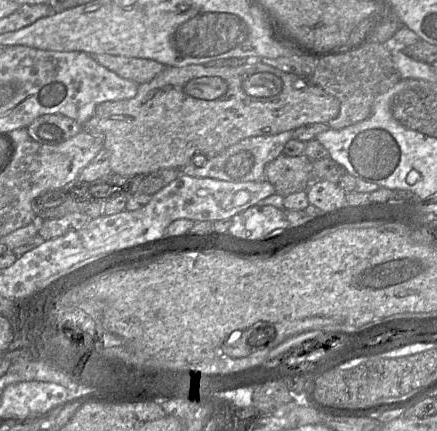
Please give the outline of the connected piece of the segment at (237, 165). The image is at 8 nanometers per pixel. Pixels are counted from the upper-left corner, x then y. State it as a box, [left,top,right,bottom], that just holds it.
[180,131,293,182]

